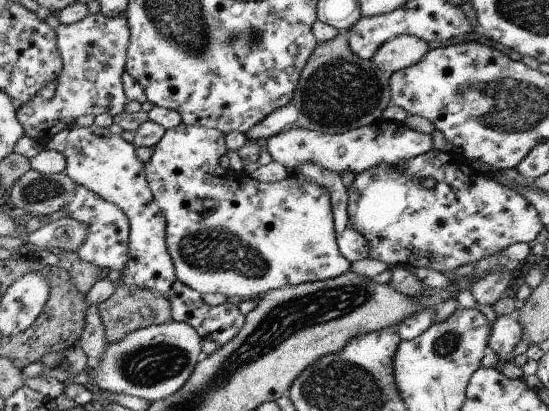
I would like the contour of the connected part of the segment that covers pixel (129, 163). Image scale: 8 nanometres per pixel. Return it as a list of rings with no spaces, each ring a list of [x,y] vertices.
[[[73,122],[68,128],[53,134],[47,148],[60,152],[64,156],[66,161],[65,174],[68,178],[71,178],[78,186],[84,186],[86,190],[96,194],[104,202],[118,206],[126,214],[126,218],[128,218],[128,260],[124,264],[124,275],[134,285],[150,290],[156,296],[167,298],[170,286],[177,279],[175,278],[172,260],[165,246],[165,220],[160,208],[156,206],[150,190],[148,190],[144,176],[145,162],[140,162],[136,158],[136,147],[123,140],[120,135],[111,134],[106,127],[99,127],[94,124],[84,127]]]

